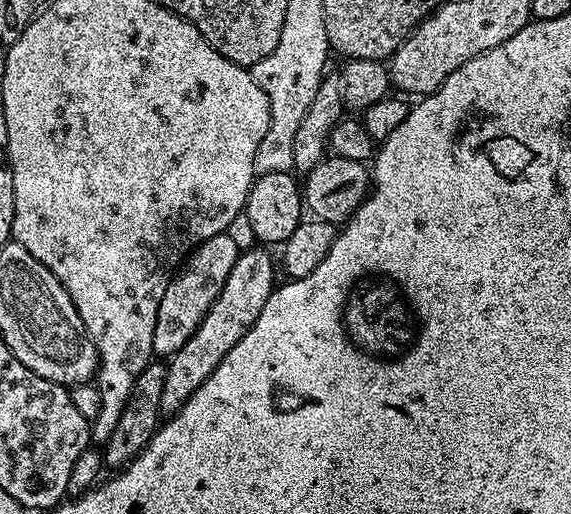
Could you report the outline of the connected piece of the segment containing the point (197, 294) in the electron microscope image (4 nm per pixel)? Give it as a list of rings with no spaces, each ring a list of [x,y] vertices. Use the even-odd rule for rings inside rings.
[[[219,232],[214,238],[202,242],[188,253],[184,263],[166,286],[166,294],[162,294],[162,302],[158,302],[158,318],[154,318],[152,347],[157,357],[172,357],[178,350],[182,350],[186,338],[190,338],[190,334],[198,330],[214,298],[222,294],[222,286],[226,278],[230,278],[230,270],[234,270],[234,262],[240,257],[241,251],[234,238],[230,238],[227,232]]]

